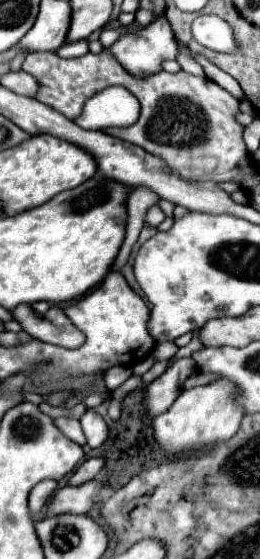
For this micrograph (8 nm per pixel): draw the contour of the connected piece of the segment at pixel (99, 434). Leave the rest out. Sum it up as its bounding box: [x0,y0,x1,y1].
[79,410,107,448]

